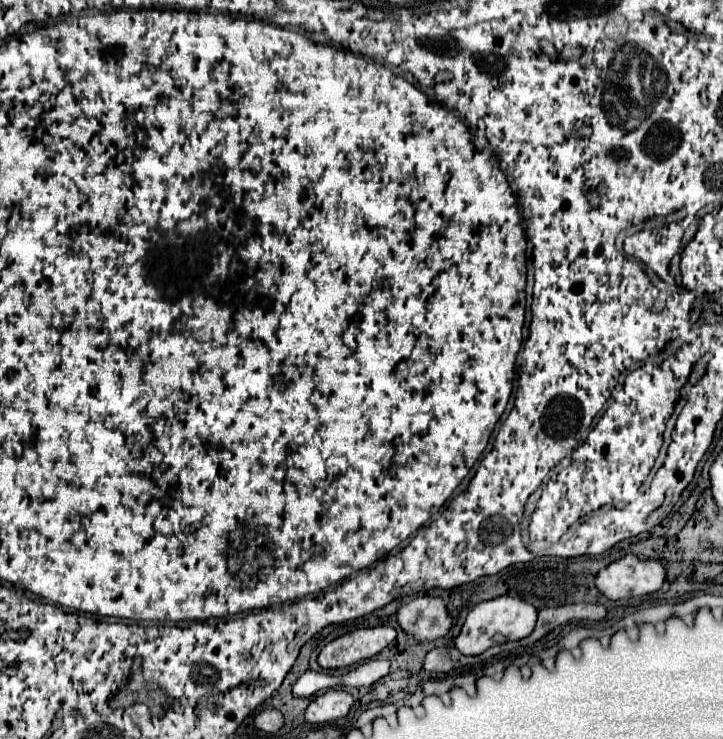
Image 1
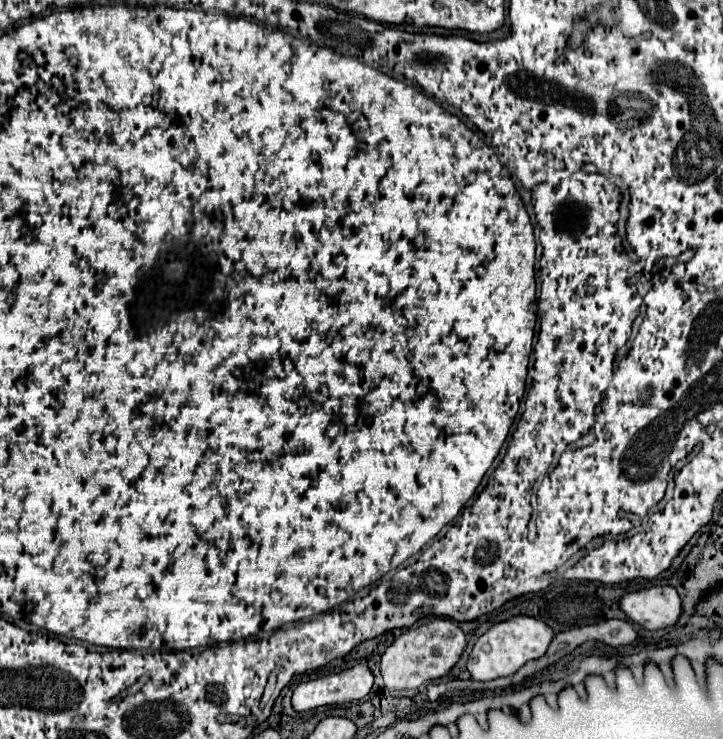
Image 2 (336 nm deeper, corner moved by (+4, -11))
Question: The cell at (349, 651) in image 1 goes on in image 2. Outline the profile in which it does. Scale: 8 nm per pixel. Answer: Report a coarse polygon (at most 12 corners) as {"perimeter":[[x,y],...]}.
{"perimeter":[[368,665],[300,683],[292,705],[308,711],[370,693]]}

